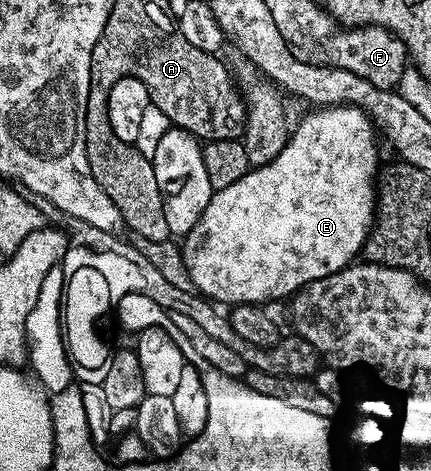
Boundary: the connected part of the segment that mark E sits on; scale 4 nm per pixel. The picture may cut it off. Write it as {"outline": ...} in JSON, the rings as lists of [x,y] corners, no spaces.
{"outline":[[[320,106],[301,122],[291,129],[286,146],[274,162],[266,162],[266,166],[252,168],[245,176],[238,178],[234,186],[217,188],[213,191],[206,210],[202,210],[202,218],[183,237],[182,249],[185,258],[186,270],[189,271],[190,282],[199,295],[215,302],[217,305],[235,306],[238,304],[267,305],[267,300],[280,300],[291,297],[305,288],[310,282],[318,278],[326,278],[338,270],[348,267],[363,253],[364,244],[368,241],[368,234],[372,230],[376,215],[376,183],[378,180],[378,167],[380,156],[376,153],[375,140],[378,132],[368,115],[361,108],[347,106]]]}

